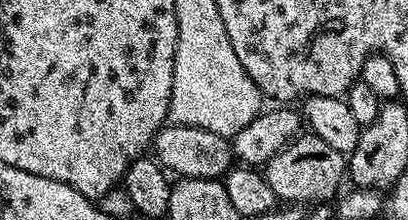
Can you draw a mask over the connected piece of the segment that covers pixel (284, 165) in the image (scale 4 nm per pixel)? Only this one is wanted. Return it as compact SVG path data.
M306 131L295 137L273 159L266 162L264 176L268 187L272 187L272 191L278 196L279 202L330 203L339 196L343 188L342 180L344 182L347 180L348 157L347 154L336 151L336 147L324 143L324 139L320 139L315 133Z

